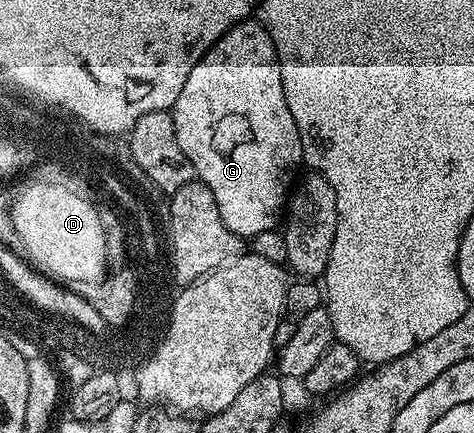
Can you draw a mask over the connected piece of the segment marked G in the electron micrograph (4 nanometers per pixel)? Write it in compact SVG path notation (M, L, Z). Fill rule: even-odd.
M248 18L242 20L240 24L234 24L197 62L197 66L189 70L189 78L185 78L185 87L181 90L181 94L177 94L177 102L174 108L170 109L170 114L173 118L173 126L177 130L177 143L181 145L181 150L185 150L185 158L193 162L196 177L202 184L209 186L217 202L217 210L221 210L221 218L225 226L229 226L229 230L233 230L233 234L241 238L250 238L275 228L280 223L281 213L284 211L293 181L296 179L295 171L303 164L303 151L297 122L293 122L293 114L289 114L289 102L285 102L285 86L281 86L281 66L277 58L277 50L273 46L273 38L269 38L269 34L258 19Z

